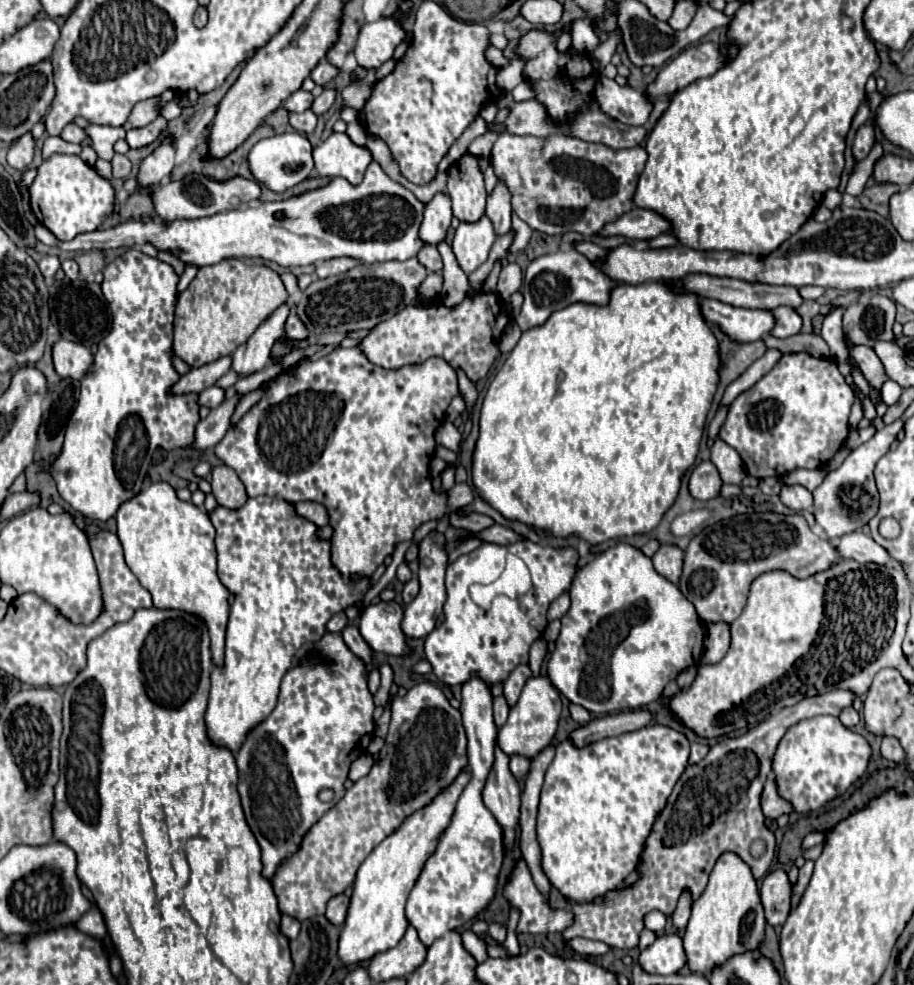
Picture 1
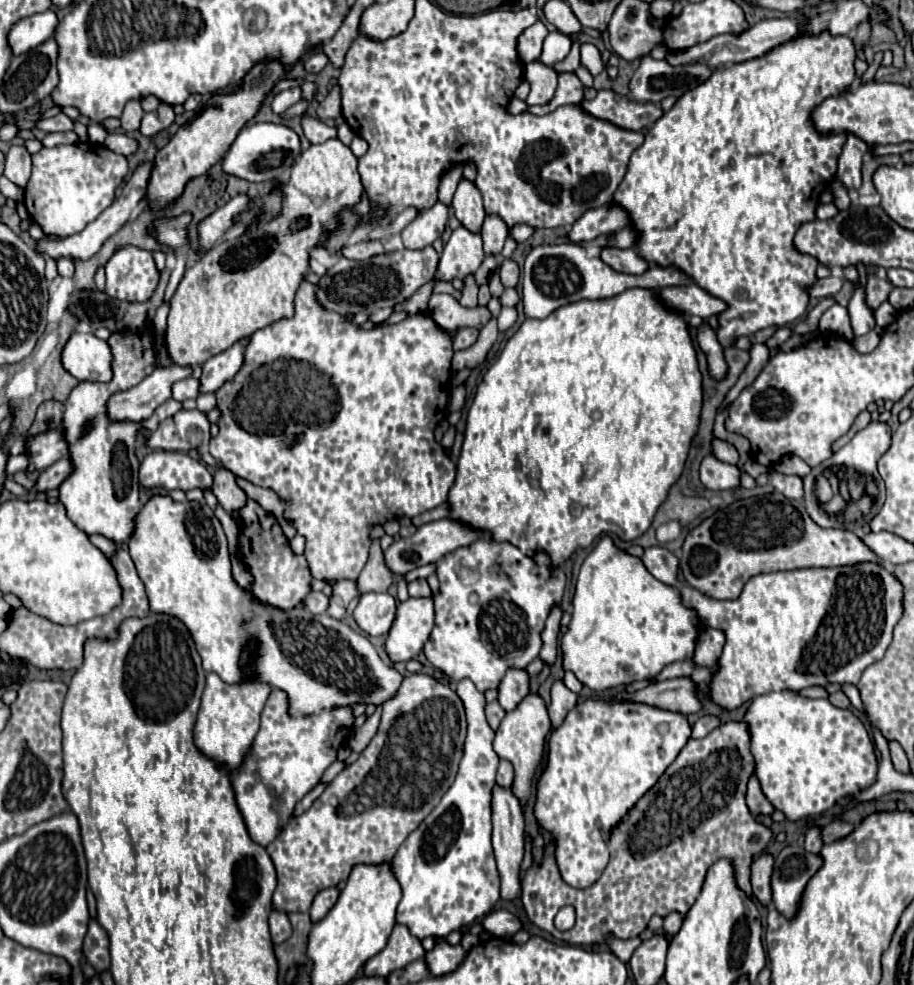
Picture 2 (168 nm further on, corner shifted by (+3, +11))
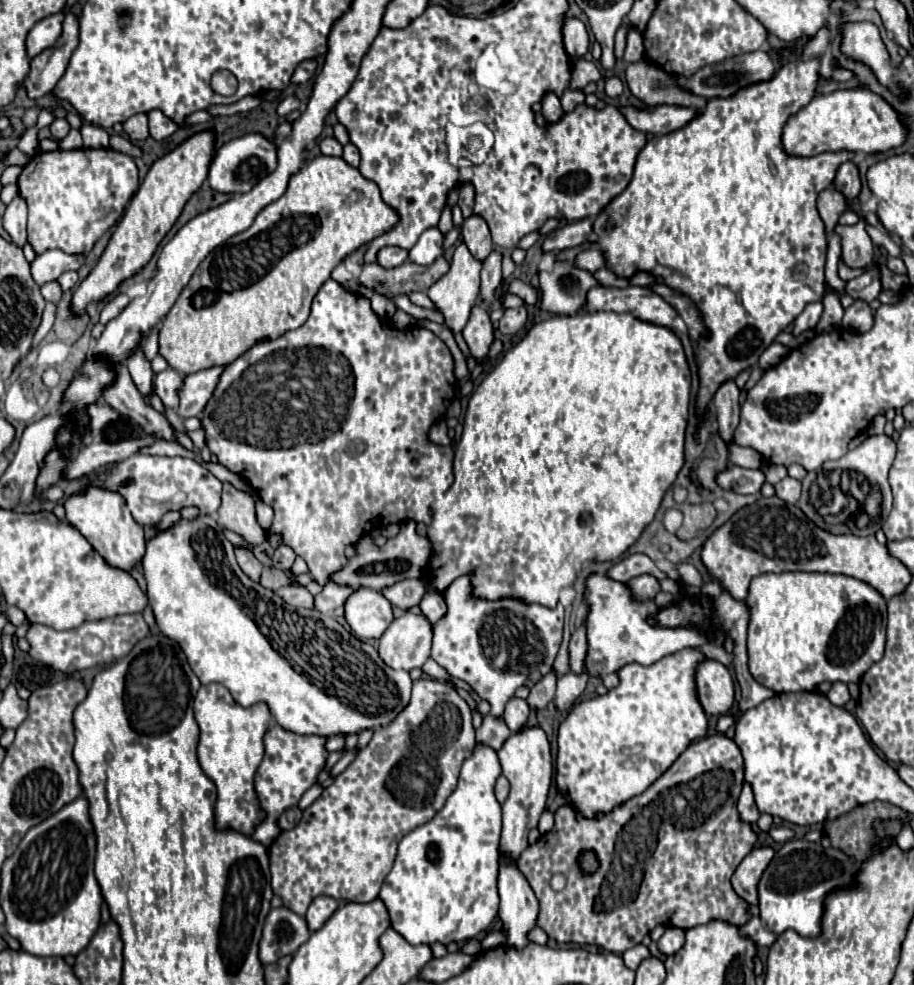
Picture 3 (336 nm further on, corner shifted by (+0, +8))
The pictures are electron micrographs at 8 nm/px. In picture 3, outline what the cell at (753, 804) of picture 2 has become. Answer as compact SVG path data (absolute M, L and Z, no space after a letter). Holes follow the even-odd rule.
M744 783L744 787L742 787L742 795L738 799L738 811L742 815L742 821L746 821L746 823L756 823L758 817L760 817L760 811L754 803L752 787L748 783Z

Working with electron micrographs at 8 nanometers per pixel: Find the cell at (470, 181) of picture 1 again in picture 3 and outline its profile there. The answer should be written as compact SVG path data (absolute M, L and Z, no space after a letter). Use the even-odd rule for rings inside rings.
M470 215L464 219L462 241L468 245L470 253L480 261L484 261L486 255L494 249L494 243L490 239L490 229L480 215Z

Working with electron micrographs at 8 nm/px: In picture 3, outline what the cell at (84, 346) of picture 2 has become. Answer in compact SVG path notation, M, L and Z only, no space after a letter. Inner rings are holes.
M114 363L114 373L116 381L112 385L106 385L102 391L104 403L136 421L146 433L154 433L158 435L158 439L172 439L174 433L170 423L144 401L144 397L138 393L130 379L126 365Z

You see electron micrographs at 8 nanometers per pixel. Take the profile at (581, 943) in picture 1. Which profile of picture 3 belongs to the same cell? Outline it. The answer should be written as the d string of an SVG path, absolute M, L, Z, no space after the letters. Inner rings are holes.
M642 943L630 947L628 951L622 953L622 959L624 959L624 963L626 963L630 969L636 969L636 967L640 965L640 961L642 961L642 959L648 959L648 957L650 957L650 951L648 951Z

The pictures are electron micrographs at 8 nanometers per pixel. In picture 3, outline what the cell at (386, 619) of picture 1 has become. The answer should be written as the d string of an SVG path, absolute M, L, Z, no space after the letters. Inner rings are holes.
M360 587L358 591L354 591L344 609L348 625L360 639L382 637L382 633L394 619L390 601L382 593L368 587Z

